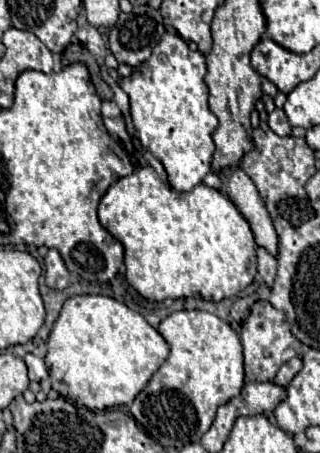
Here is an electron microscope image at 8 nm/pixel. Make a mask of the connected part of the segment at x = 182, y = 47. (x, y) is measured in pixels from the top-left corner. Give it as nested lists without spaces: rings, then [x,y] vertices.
[[[166,34],[150,60],[142,62],[130,76],[116,80],[130,96],[130,116],[142,146],[164,164],[168,182],[178,192],[192,190],[210,172],[212,132],[218,126],[218,118],[208,108],[210,92],[204,76],[206,58],[198,50],[192,52],[178,34]]]

